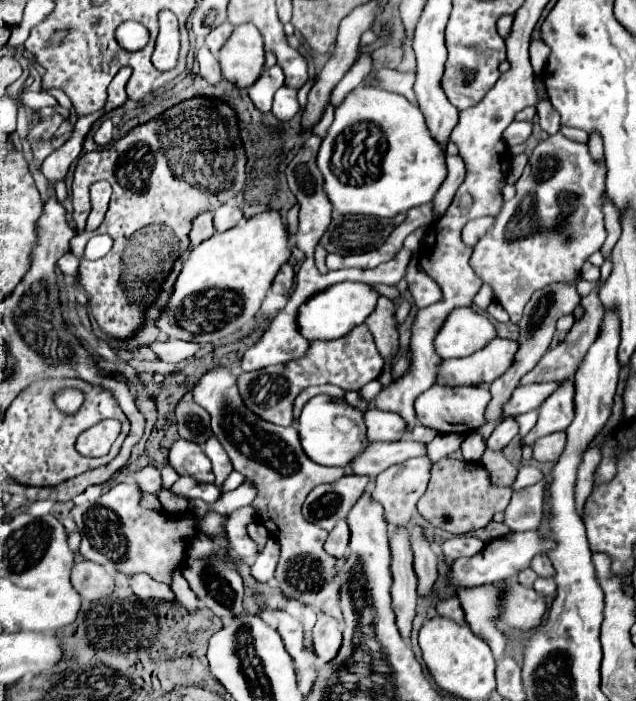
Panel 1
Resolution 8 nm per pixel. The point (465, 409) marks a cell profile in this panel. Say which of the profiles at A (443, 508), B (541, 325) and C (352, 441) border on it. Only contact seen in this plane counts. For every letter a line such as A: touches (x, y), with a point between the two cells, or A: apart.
A: apart
B: touches (485, 408)
C: apart

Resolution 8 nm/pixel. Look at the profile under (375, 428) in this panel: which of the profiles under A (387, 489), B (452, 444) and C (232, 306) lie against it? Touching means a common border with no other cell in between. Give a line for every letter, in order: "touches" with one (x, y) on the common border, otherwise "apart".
A: apart
B: apart
C: apart

